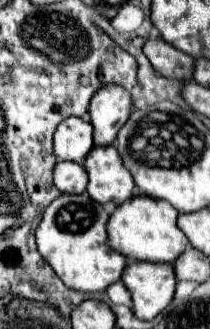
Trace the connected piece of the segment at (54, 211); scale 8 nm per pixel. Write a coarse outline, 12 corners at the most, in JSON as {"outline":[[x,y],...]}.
{"outline":[[64,193],[36,229],[66,287],[106,291],[126,257],[86,193]]}

